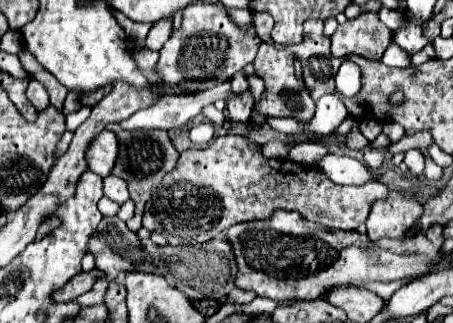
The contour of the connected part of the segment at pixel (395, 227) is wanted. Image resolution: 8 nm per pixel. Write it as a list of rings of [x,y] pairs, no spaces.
[[[390,191],[386,199],[374,203],[366,219],[366,235],[370,241],[378,241],[382,237],[406,239],[414,231],[420,215],[422,205],[416,197],[402,191]]]

